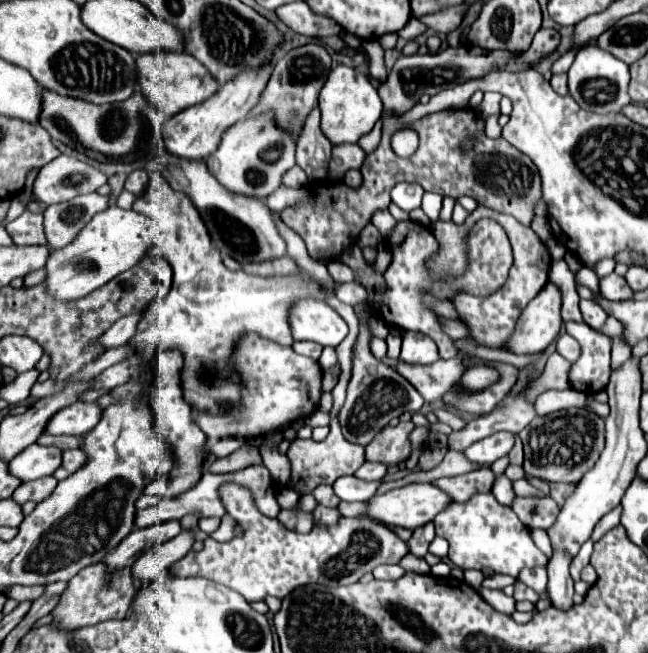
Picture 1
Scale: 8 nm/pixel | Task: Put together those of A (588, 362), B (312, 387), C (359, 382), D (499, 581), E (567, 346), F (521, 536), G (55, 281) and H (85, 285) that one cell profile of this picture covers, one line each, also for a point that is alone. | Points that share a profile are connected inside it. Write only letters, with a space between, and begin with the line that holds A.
A
B
C
D
E
F
G H

